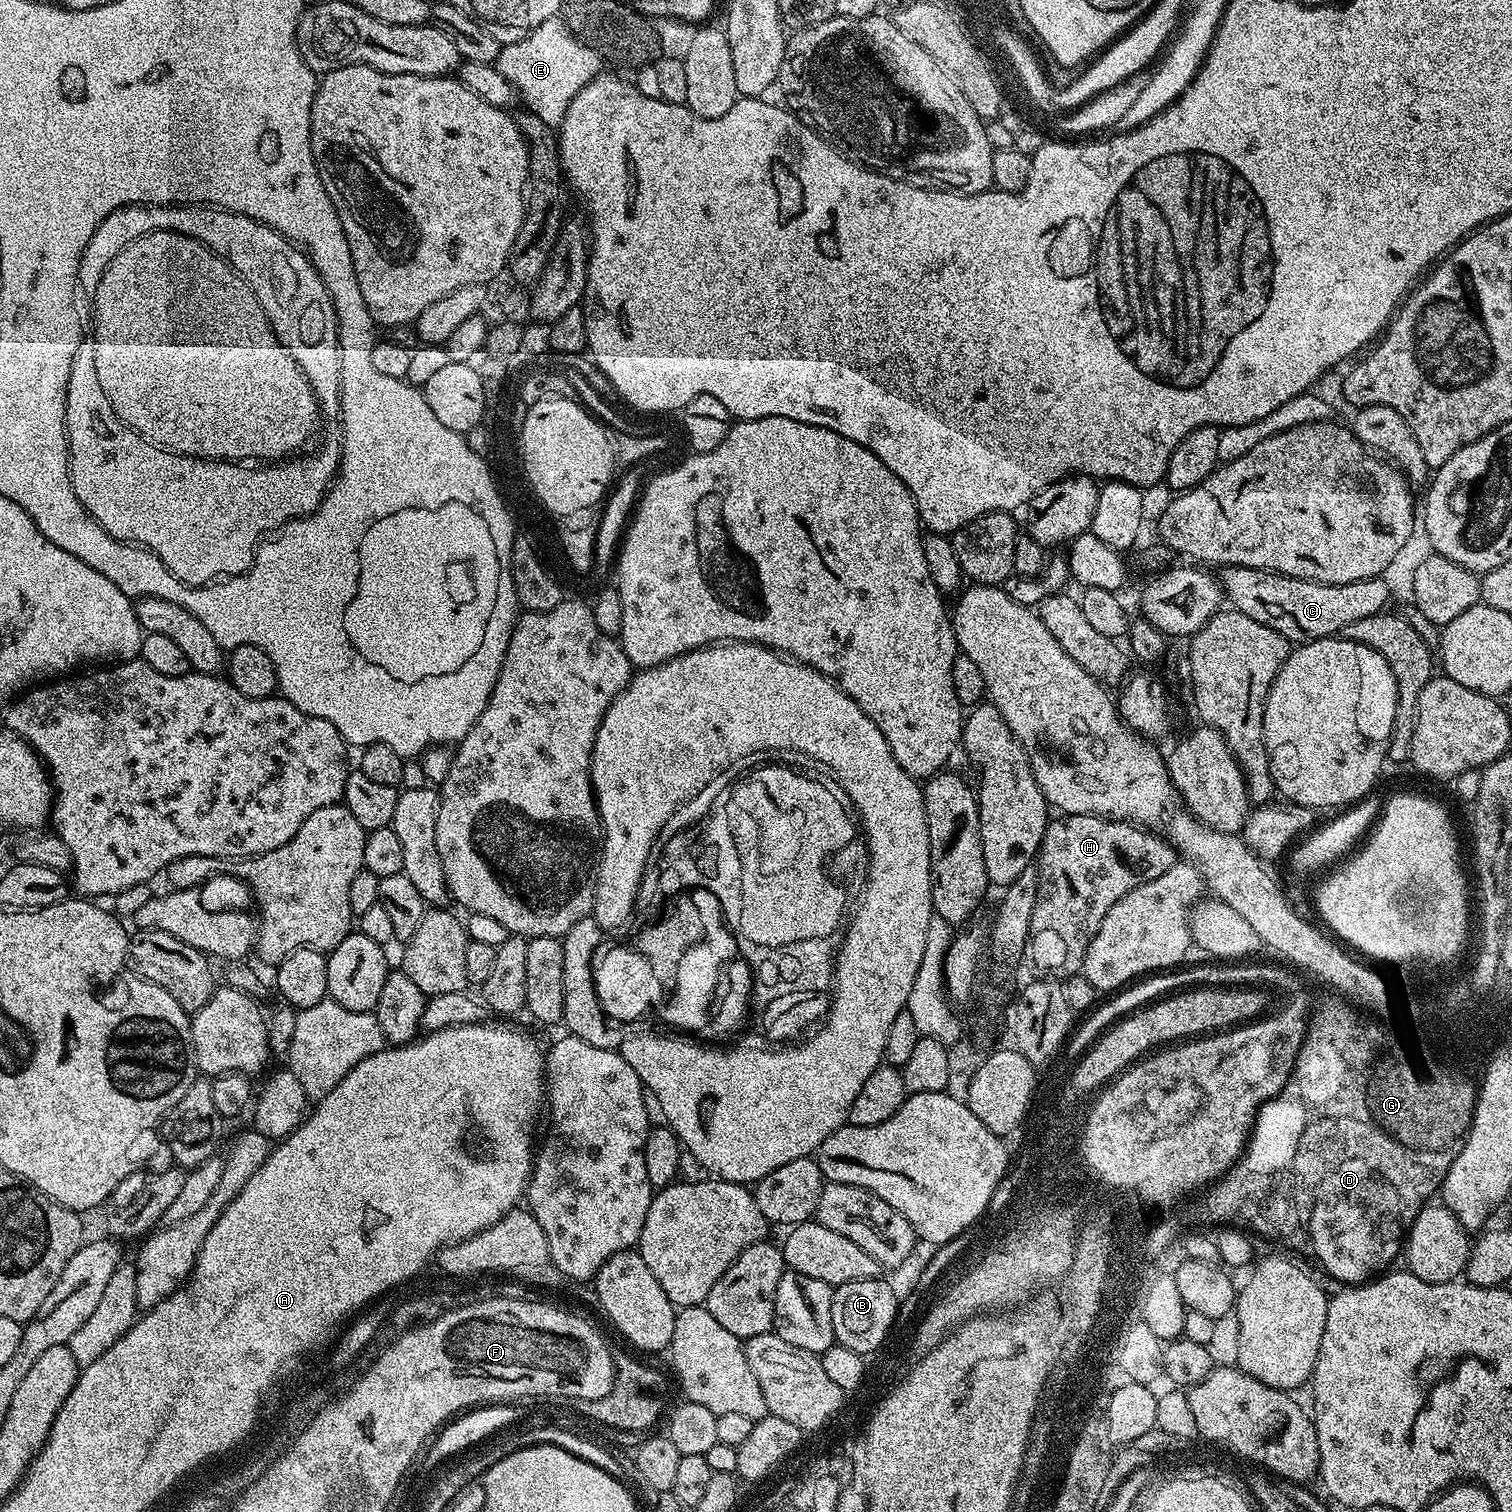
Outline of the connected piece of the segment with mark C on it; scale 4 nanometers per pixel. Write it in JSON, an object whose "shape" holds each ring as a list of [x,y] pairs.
{"shape":[[[1224,566],[1219,569],[1218,579],[1223,599],[1227,603],[1229,600],[1232,603],[1229,605],[1235,611],[1246,614],[1246,618],[1254,618],[1254,622],[1262,622],[1262,626],[1270,626],[1270,630],[1278,630],[1278,634],[1296,646],[1343,633],[1350,622],[1358,622],[1358,618],[1370,618],[1375,612],[1381,611],[1388,600],[1388,588],[1380,578],[1349,584],[1320,584],[1317,580],[1299,580],[1293,576],[1282,576],[1279,572],[1265,572],[1262,568]]]}

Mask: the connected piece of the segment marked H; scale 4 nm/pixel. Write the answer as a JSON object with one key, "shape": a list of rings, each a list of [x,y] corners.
{"shape":[[[1057,815],[1049,819],[1040,843],[1038,857],[1038,902],[1034,902],[1034,918],[1030,918],[1027,959],[1044,978],[1067,978],[1084,967],[1086,950],[1102,926],[1102,918],[1110,914],[1110,906],[1130,890],[1166,874],[1178,862],[1178,852],[1165,837],[1127,820],[1106,820],[1103,816]]]}

